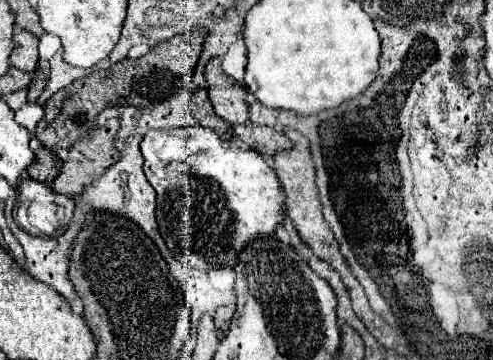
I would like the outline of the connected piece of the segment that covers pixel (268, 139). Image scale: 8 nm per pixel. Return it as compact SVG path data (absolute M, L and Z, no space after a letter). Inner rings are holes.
M247 122L247 124L235 126L233 130L241 142L245 142L247 146L255 148L257 152L269 154L269 156L279 150L287 150L293 144L283 132L279 132L277 128L271 128L271 126L259 126L259 124Z

